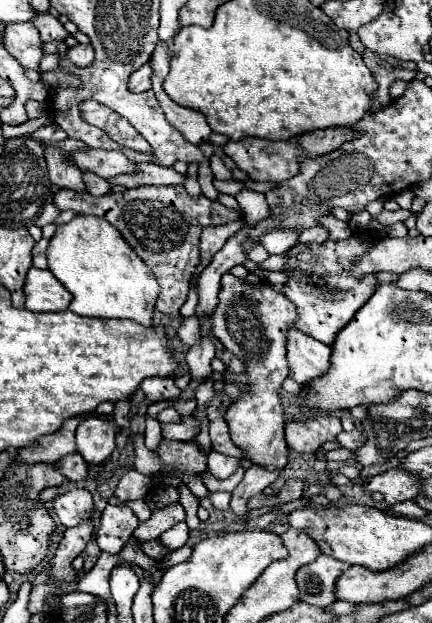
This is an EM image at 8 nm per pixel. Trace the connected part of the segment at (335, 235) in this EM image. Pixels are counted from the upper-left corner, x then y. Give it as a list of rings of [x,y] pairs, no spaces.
[[[334,216],[320,218],[320,224],[330,232],[332,240],[346,240],[346,238],[352,236],[352,230],[348,228],[348,222],[340,222]]]

